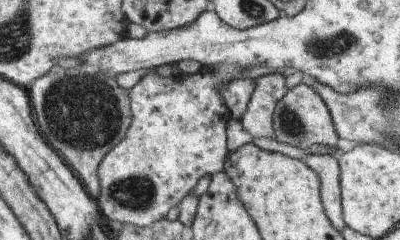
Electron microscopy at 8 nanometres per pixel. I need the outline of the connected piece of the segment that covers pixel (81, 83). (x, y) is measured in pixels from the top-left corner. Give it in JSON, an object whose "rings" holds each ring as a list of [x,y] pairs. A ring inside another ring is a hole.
{"rings":[[[65,64],[57,65],[48,75],[35,81],[29,90],[41,132],[96,199],[102,189],[99,178],[101,161],[126,137],[132,125],[130,91],[123,88],[115,76],[97,68],[85,72],[79,68],[67,68]]]}

